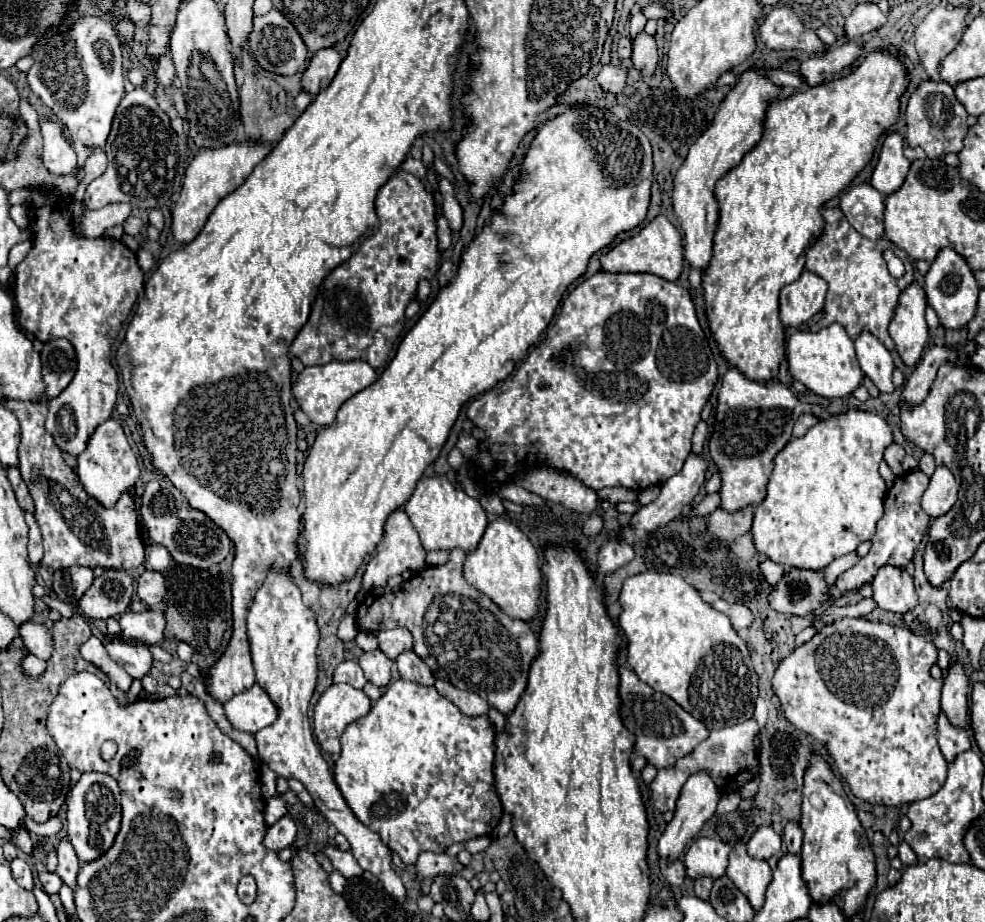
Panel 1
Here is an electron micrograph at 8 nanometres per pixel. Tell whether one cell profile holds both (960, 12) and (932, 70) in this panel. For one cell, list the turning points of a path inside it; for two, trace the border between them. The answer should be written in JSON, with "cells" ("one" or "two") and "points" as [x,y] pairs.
{"cells":"one","points":[[931,69]]}

